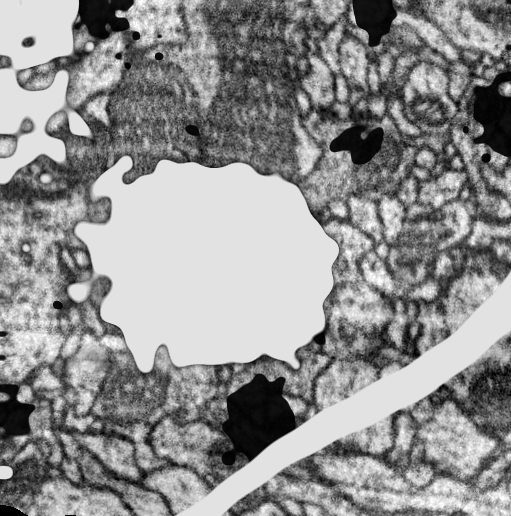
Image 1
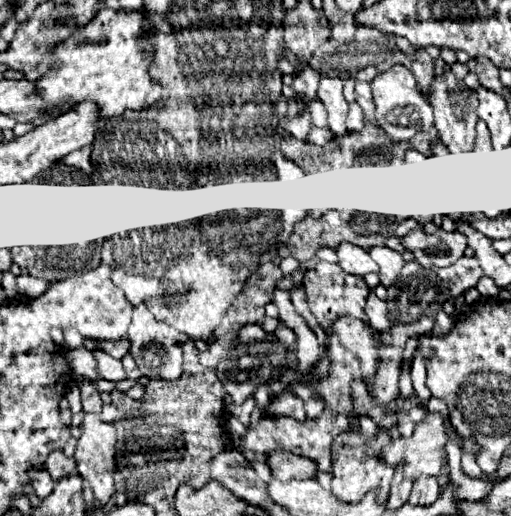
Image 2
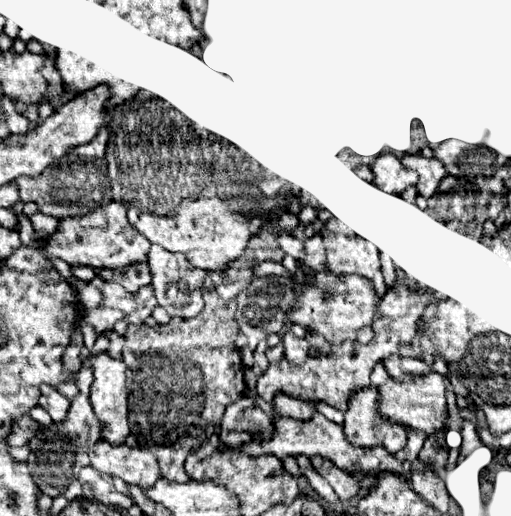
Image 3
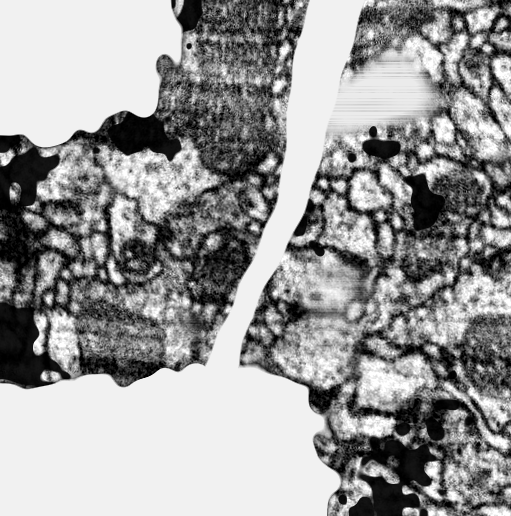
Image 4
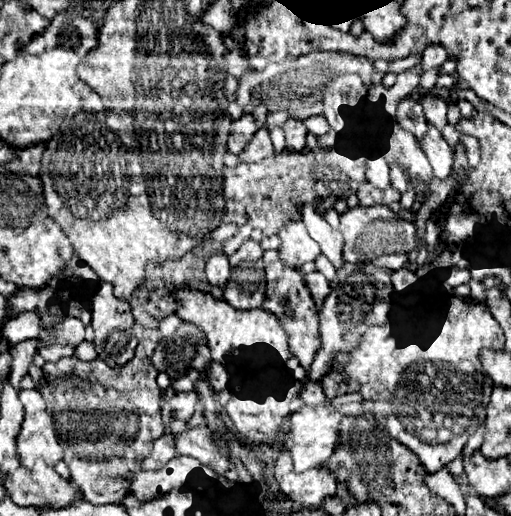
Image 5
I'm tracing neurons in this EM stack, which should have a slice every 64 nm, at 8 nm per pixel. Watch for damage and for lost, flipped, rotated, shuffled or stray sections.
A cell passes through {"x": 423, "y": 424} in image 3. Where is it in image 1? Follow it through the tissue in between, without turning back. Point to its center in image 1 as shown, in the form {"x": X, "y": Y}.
{"x": 454, "y": 442}

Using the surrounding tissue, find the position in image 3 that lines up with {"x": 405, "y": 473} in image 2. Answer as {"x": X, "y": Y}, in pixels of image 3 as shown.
{"x": 417, "y": 424}

